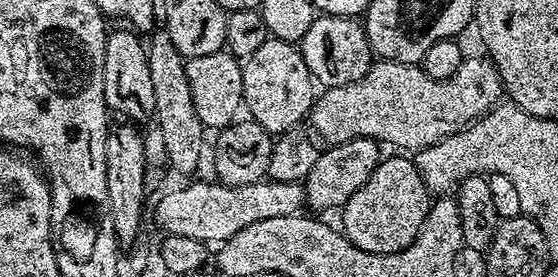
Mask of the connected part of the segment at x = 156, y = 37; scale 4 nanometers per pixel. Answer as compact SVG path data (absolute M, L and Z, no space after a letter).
M155 30L150 33L146 45L149 70L153 74L153 102L155 111L153 120L159 123L159 132L163 135L163 148L167 151L167 160L175 172L180 172L185 178L191 178L199 159L203 156L203 123L197 118L193 106L193 96L189 90L187 65L185 57L173 46L173 38L169 38L166 30Z

